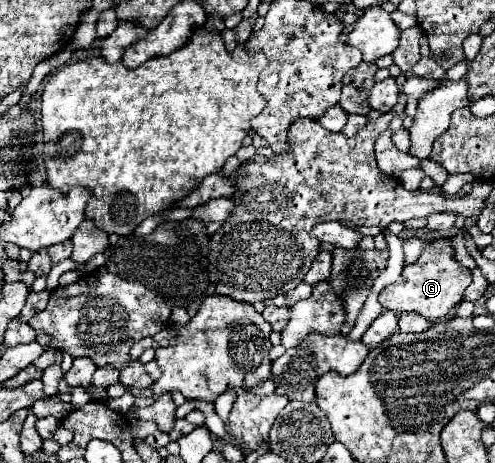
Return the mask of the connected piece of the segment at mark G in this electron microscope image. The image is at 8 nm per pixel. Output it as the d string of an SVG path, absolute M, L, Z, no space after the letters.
M439 240L435 244L429 244L423 250L417 264L405 266L403 274L399 276L399 280L395 284L381 290L379 304L385 310L391 310L395 314L417 312L423 318L433 322L437 318L447 316L451 312L451 308L455 308L463 300L463 292L469 284L471 284L471 270L461 266L455 260L453 250L445 240Z

